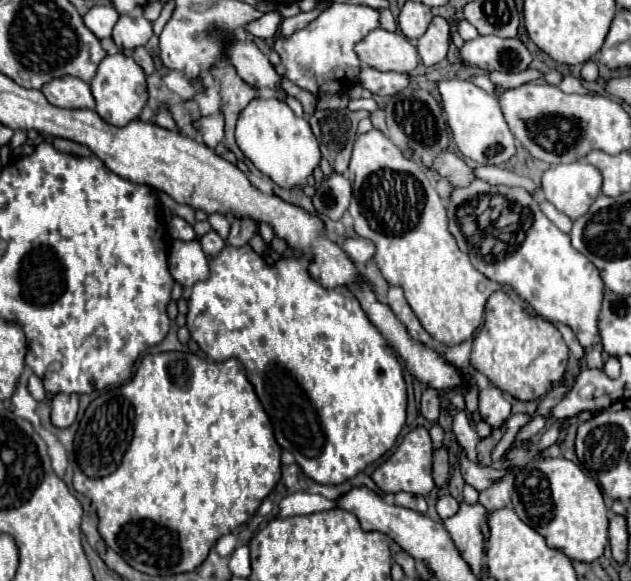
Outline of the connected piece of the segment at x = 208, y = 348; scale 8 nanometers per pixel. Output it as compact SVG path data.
M224 245L218 255L208 257L210 277L192 287L186 327L210 359L236 357L244 365L248 381L272 419L278 445L296 457L304 475L320 485L336 485L390 451L406 423L408 397L398 353L370 323L348 287L324 289L308 273L312 261L312 255L300 253L268 265L250 245Z

